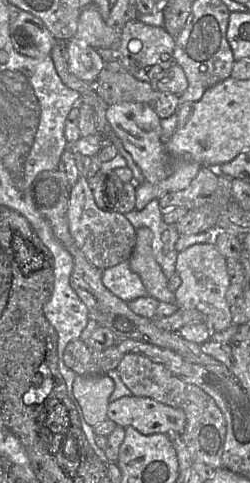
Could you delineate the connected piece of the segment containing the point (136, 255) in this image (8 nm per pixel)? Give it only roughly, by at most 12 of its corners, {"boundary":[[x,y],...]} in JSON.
{"boundary":[[136,230],[129,265],[148,295],[175,303],[168,278],[152,253],[154,234]]}

